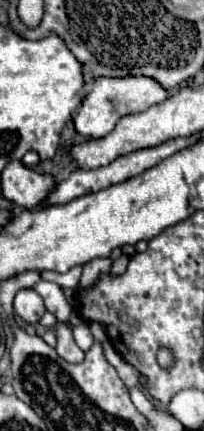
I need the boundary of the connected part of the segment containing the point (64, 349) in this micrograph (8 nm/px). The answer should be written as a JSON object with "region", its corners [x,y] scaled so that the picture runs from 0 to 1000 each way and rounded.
{"region":[[[279,747],[270,775],[279,775],[279,807],[270,807],[270,812],[279,812],[279,821],[289,821],[319,840],[377,845],[377,840],[397,840],[397,835],[417,831],[407,812],[368,798],[358,775],[348,775],[348,766],[338,766],[319,752]]]}

